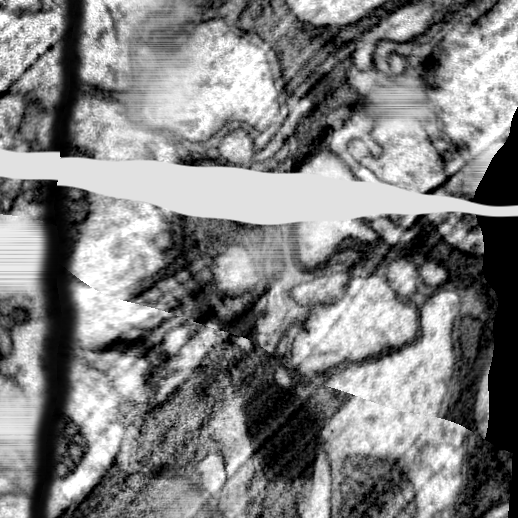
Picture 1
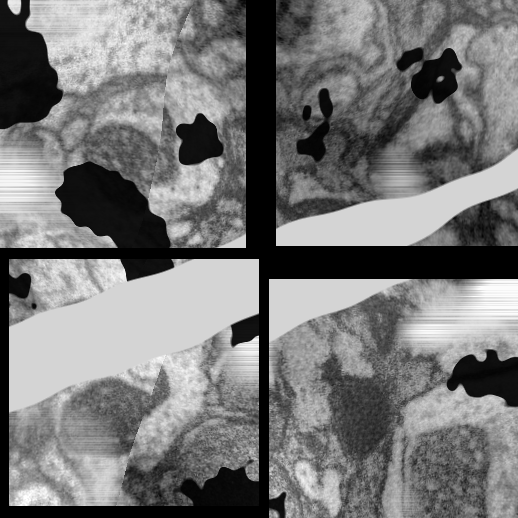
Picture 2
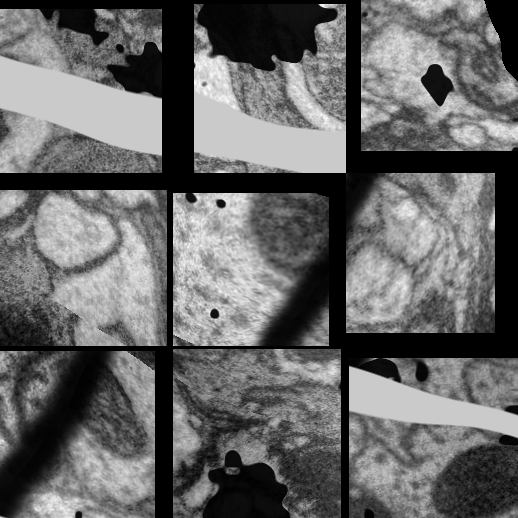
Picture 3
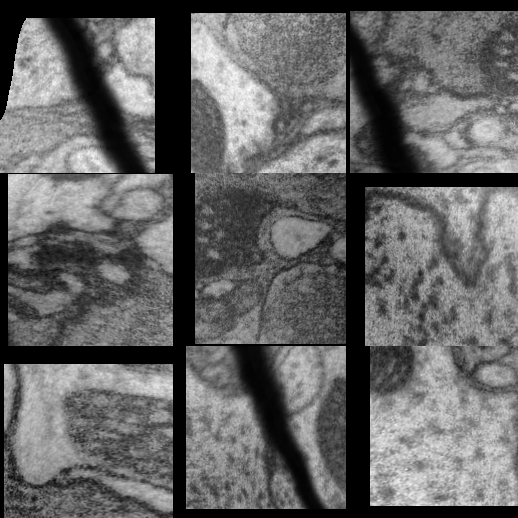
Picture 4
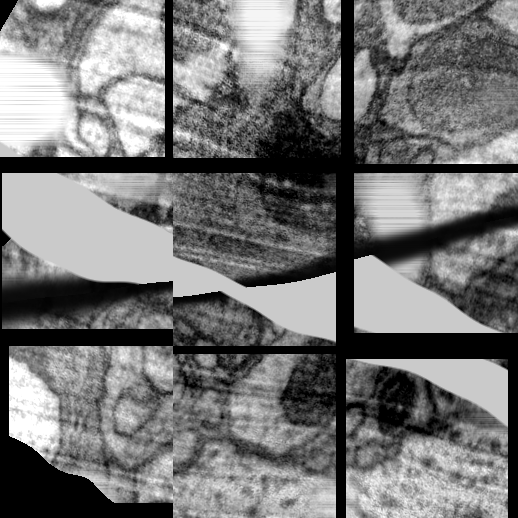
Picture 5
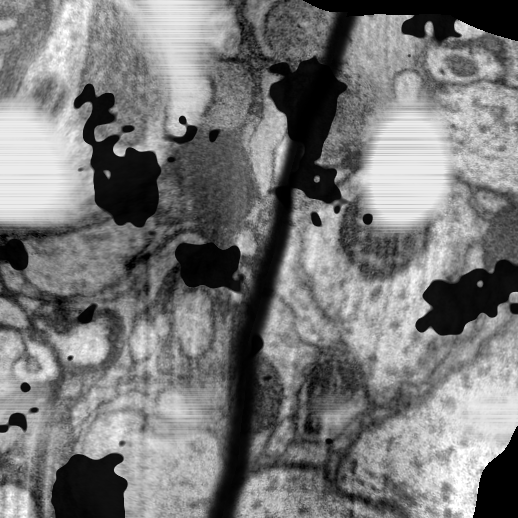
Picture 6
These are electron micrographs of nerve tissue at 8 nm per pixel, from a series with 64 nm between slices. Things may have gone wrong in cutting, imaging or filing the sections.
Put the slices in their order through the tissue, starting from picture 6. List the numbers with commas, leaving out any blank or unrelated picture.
6, 1, 2, 3, 4, 5

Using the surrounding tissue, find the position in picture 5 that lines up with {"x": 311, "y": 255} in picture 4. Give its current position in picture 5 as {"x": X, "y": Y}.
{"x": 388, "y": 74}

